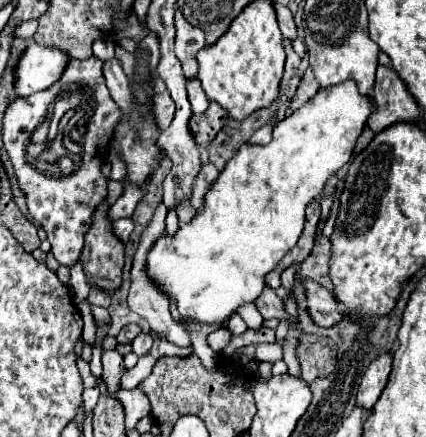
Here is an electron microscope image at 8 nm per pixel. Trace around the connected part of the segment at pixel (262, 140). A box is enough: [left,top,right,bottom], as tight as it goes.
[248,123,272,145]

